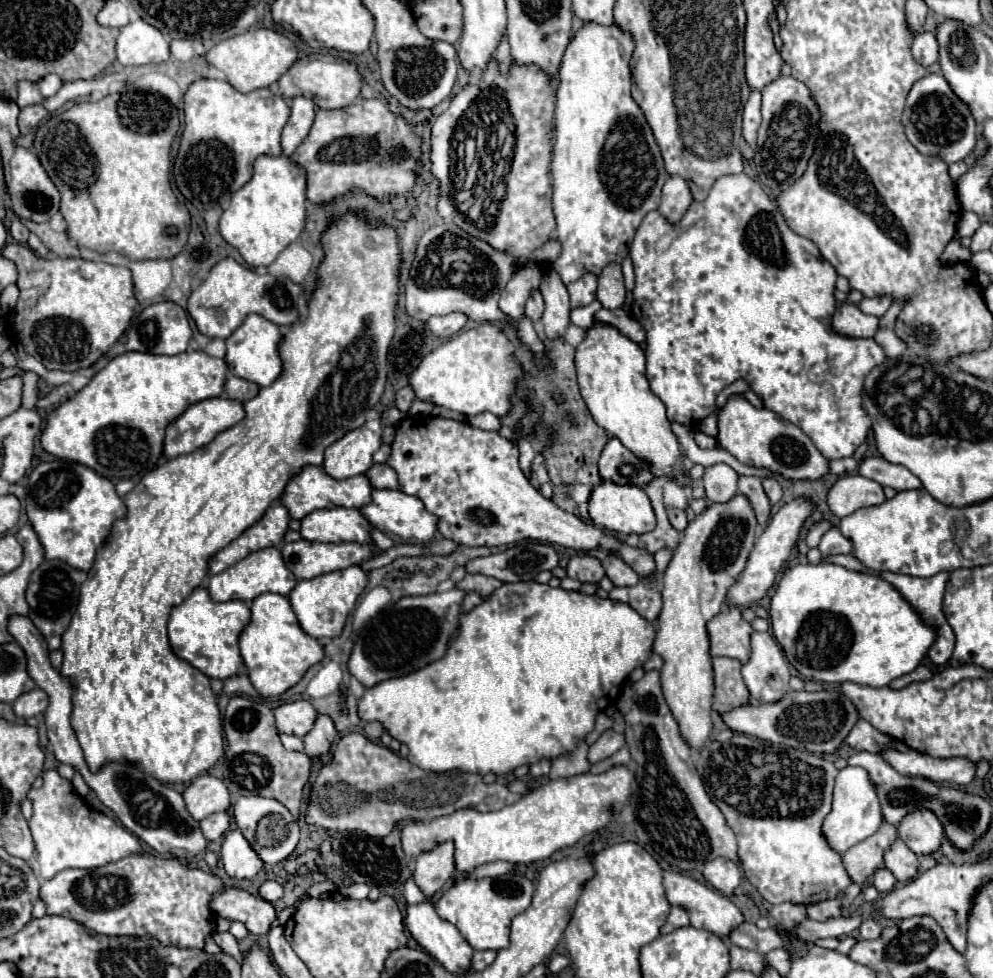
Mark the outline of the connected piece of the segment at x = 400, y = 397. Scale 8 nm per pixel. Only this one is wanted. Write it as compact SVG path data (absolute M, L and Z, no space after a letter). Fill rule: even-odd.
M404 386L404 388L400 388L398 392L396 392L396 406L406 414L408 412L408 408L410 408L410 402L414 400L414 392L412 392L412 388L410 386Z

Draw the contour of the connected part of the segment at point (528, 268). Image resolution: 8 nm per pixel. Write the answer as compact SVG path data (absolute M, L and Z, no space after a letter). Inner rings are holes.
M530 262L518 270L518 274L506 284L501 292L499 307L508 316L520 318L524 314L526 300L530 298L532 290L540 288L540 264Z

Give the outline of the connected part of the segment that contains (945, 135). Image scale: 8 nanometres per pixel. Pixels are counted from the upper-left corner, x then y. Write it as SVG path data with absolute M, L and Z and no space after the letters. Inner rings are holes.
M926 74L912 86L912 108L904 108L902 124L908 140L918 152L938 156L946 164L964 160L976 144L976 122L942 74Z

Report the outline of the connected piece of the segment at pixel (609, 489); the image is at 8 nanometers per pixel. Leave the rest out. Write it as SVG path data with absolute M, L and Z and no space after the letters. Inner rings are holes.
M600 482L588 500L588 514L594 520L596 526L602 526L606 530L614 530L618 534L644 534L654 530L656 526L656 518L652 512L652 504L650 498L646 496L646 492L638 486L622 486L622 484L614 484L614 482Z

